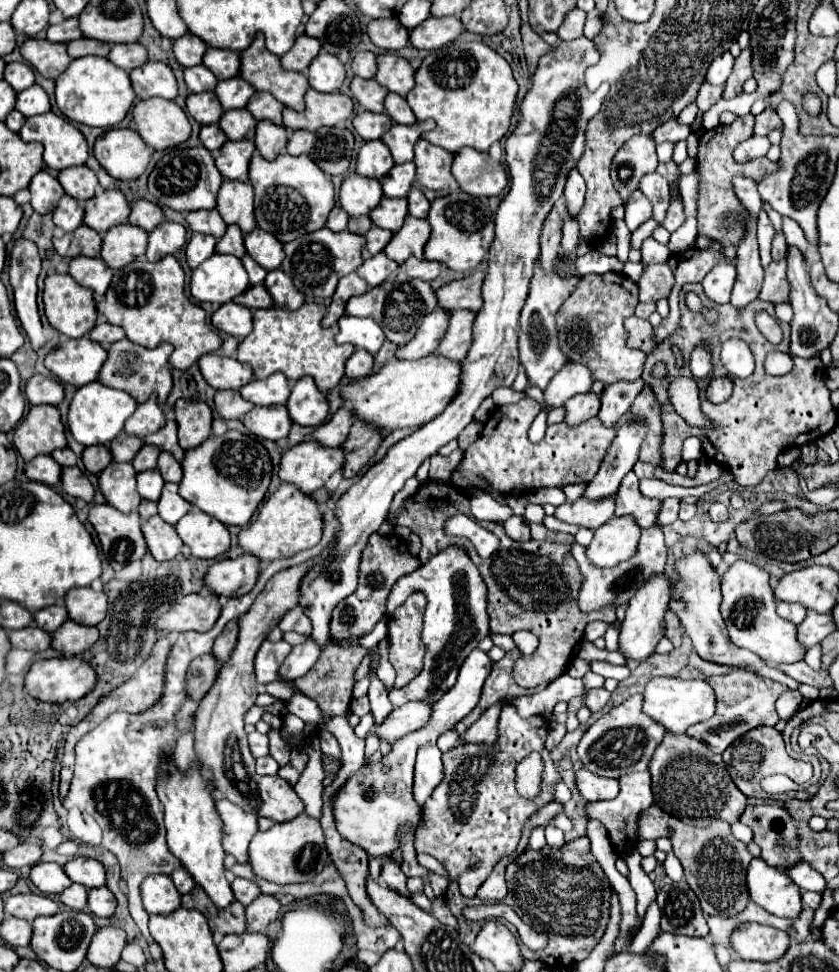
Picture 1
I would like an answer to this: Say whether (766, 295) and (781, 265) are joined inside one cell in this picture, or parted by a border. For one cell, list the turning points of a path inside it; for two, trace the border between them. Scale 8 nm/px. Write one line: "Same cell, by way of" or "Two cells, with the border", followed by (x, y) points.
Same cell, by way of (776, 280)

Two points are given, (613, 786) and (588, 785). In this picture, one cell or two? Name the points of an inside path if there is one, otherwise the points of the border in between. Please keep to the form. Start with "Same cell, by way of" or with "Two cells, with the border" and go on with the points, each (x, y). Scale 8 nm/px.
Same cell, by way of (600, 788)

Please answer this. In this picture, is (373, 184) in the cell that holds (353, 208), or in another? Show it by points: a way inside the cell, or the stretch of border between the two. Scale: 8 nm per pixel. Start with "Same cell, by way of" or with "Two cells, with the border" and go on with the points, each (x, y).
Same cell, by way of (370, 194)

